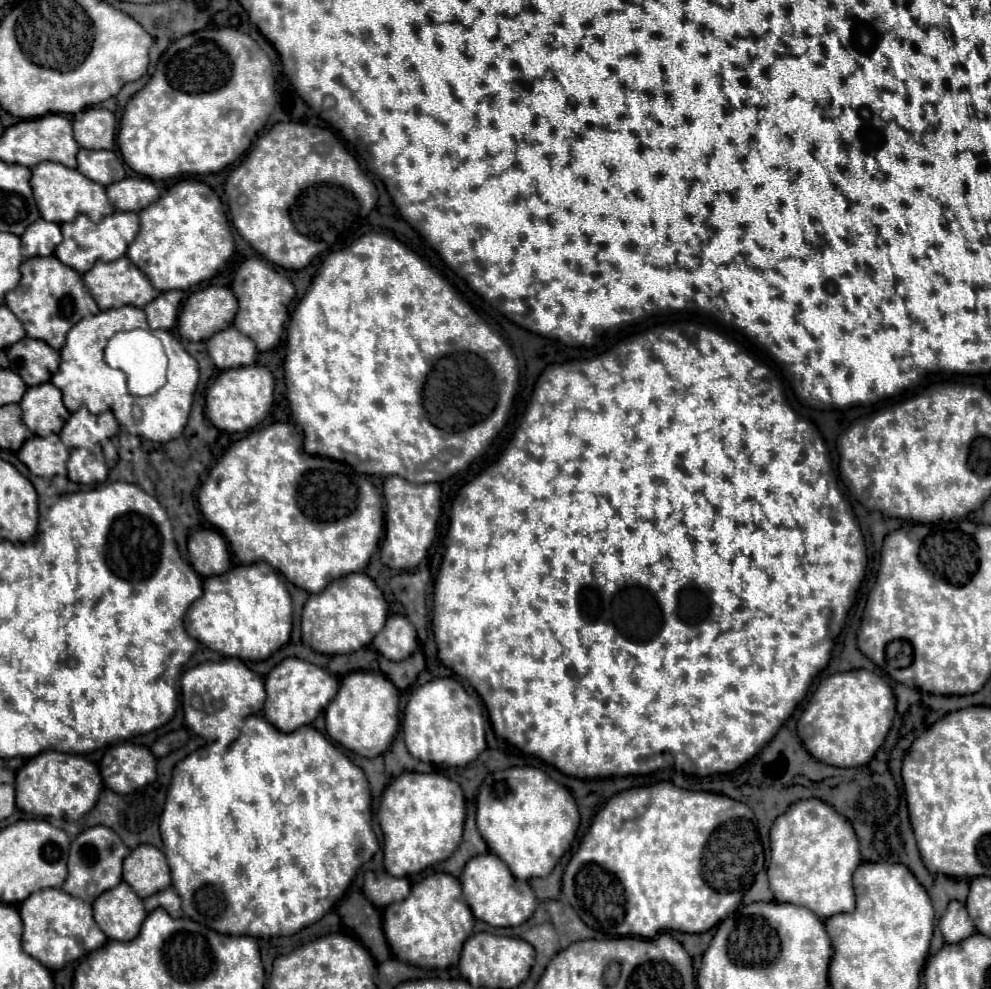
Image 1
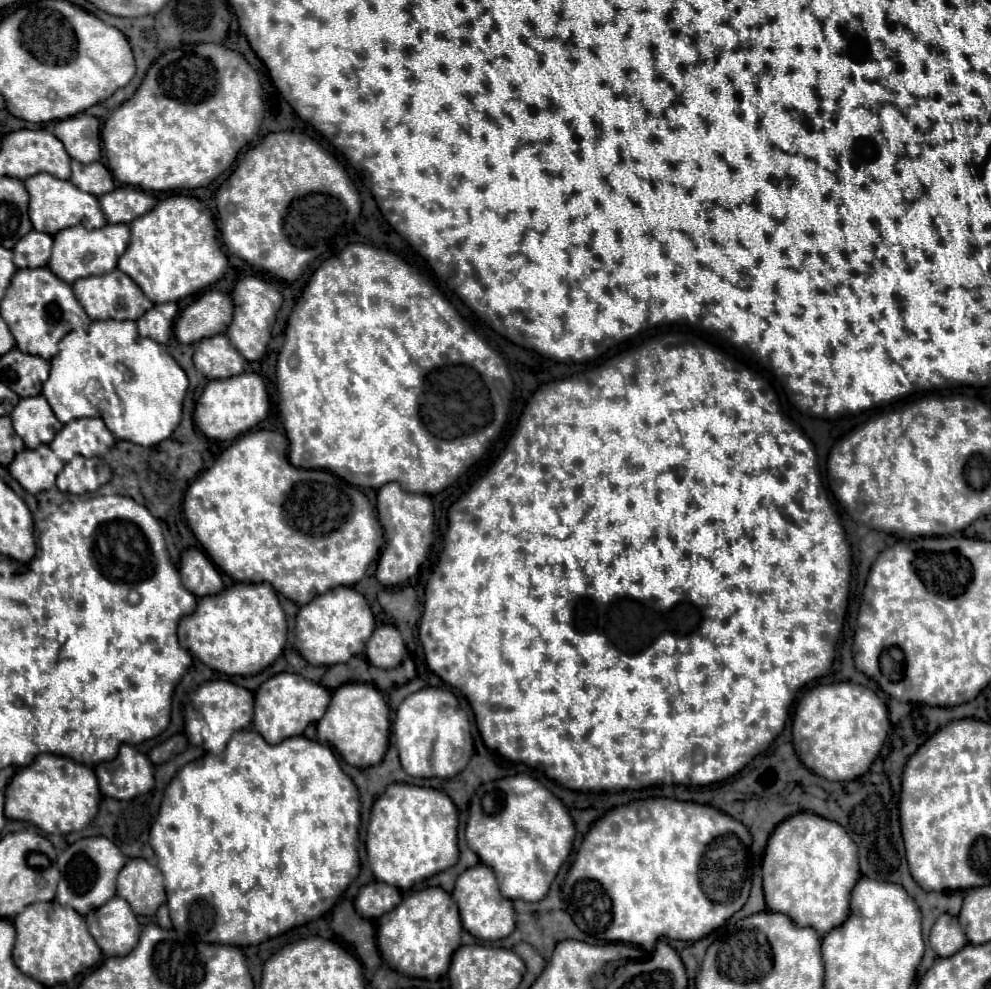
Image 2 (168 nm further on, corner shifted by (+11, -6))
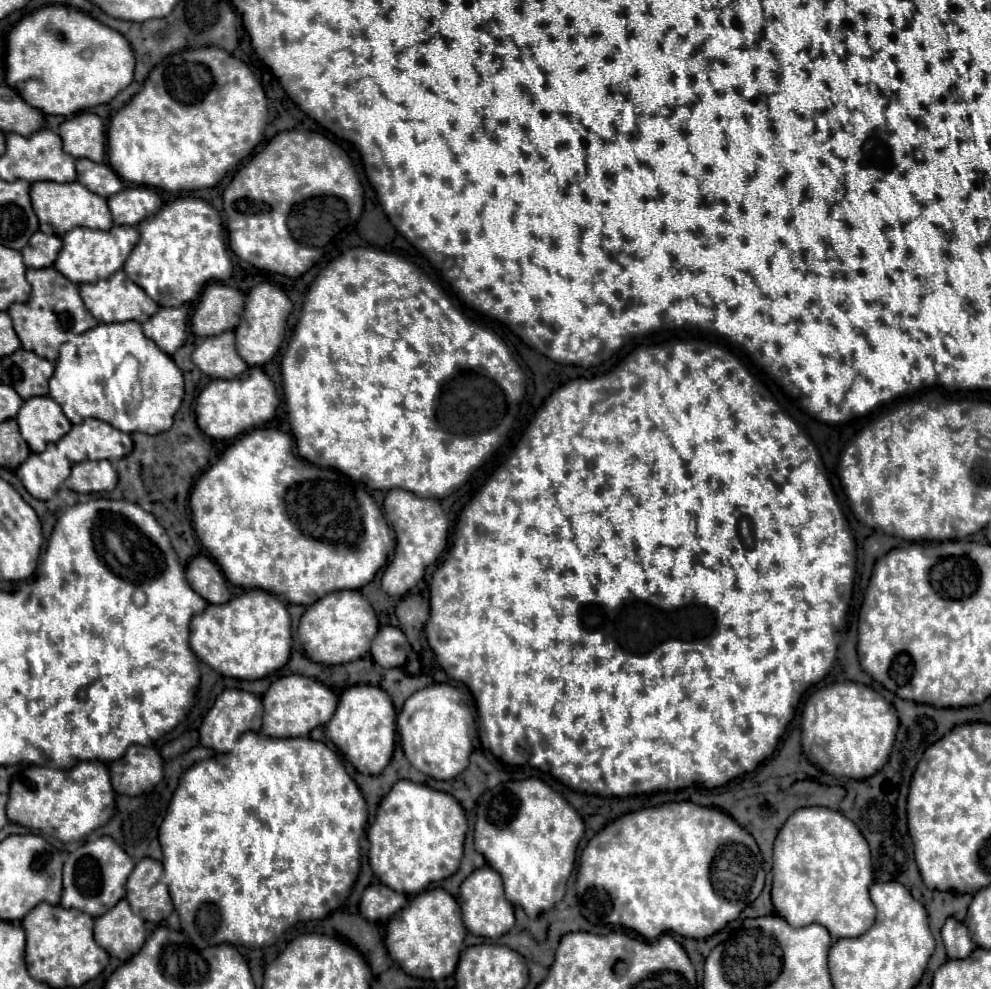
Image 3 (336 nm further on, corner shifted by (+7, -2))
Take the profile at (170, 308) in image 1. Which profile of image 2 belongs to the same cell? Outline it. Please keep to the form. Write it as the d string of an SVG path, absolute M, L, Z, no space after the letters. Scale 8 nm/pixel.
M176 303L154 305L150 311L146 311L136 321L140 335L144 335L160 345L166 345L170 341L170 335L172 335L172 323L176 319L176 313L178 313Z

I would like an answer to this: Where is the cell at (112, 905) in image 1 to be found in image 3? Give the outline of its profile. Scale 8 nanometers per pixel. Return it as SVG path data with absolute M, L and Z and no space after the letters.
M120 899L112 909L94 919L94 937L108 955L126 961L144 945L144 919L130 909L126 899Z

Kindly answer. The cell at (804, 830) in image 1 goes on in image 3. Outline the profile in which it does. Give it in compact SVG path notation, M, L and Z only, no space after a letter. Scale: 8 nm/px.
M806 807L792 813L774 841L772 877L774 909L780 917L788 919L792 927L820 923L830 931L834 939L840 939L862 935L872 925L876 909L868 895L868 887L872 883L870 849L858 827L840 811L832 811L826 807Z

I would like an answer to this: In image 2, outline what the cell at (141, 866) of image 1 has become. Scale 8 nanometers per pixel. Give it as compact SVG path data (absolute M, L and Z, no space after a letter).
M130 859L118 875L118 895L126 899L136 915L152 917L166 903L160 869L146 859Z

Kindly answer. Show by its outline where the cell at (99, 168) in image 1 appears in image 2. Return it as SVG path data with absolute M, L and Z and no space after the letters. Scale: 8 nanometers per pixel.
M72 161L72 177L70 181L78 187L84 189L86 193L100 197L108 191L114 191L114 179L110 171L102 163L80 163Z

